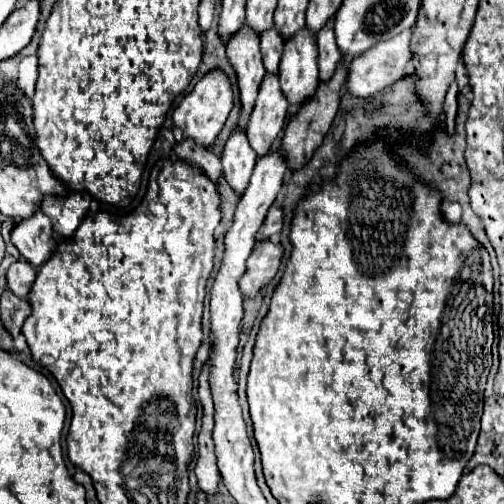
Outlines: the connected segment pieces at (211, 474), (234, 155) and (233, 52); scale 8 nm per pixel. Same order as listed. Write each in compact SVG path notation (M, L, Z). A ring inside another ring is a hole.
M207 364L201 370L199 376L199 402L203 404L203 426L199 432L199 460L195 466L195 474L199 480L199 488L207 494L215 494L217 492L217 484L219 484L219 470L217 470L217 458L213 452L213 440L211 440L211 432L213 432L213 402L211 402L211 386L207 382Z
M239 126L231 130L231 136L225 144L221 160L223 160L225 180L231 184L235 192L243 194L249 184L249 176L253 172L257 154L255 150L251 150L251 144L247 142L247 132L239 130Z
M247 24L241 26L239 34L233 34L227 42L227 58L231 60L231 64L237 72L241 104L243 104L239 126L245 128L251 108L257 98L259 84L265 76L263 58L261 58L261 50L259 50L259 36L255 34L255 30L251 30Z

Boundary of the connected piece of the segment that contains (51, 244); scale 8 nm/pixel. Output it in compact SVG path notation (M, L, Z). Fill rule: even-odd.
M41 208L35 210L31 218L15 224L11 232L11 242L21 252L21 256L33 266L43 264L57 244L51 230L51 222Z

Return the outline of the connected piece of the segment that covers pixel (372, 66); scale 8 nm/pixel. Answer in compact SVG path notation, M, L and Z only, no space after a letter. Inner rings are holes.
M407 28L401 34L397 34L395 38L383 40L371 46L371 50L363 52L359 58L353 58L349 64L347 90L359 98L367 98L367 96L377 94L381 88L393 84L395 80L399 80L405 74L407 62L411 60L411 34L413 34L413 28Z

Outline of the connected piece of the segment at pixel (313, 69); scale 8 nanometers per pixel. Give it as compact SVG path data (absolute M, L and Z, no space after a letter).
M303 26L295 38L285 42L283 58L279 64L281 88L291 104L301 104L311 94L315 94L315 86L319 84L317 62L319 52L315 36Z

